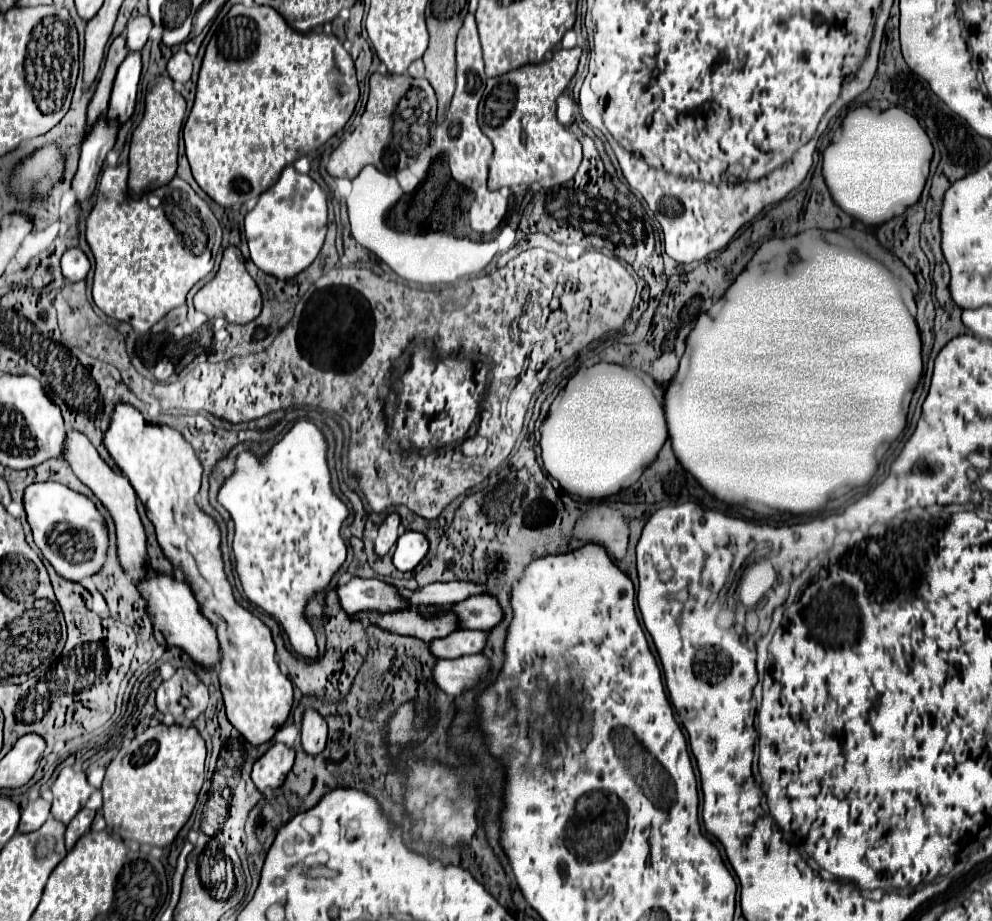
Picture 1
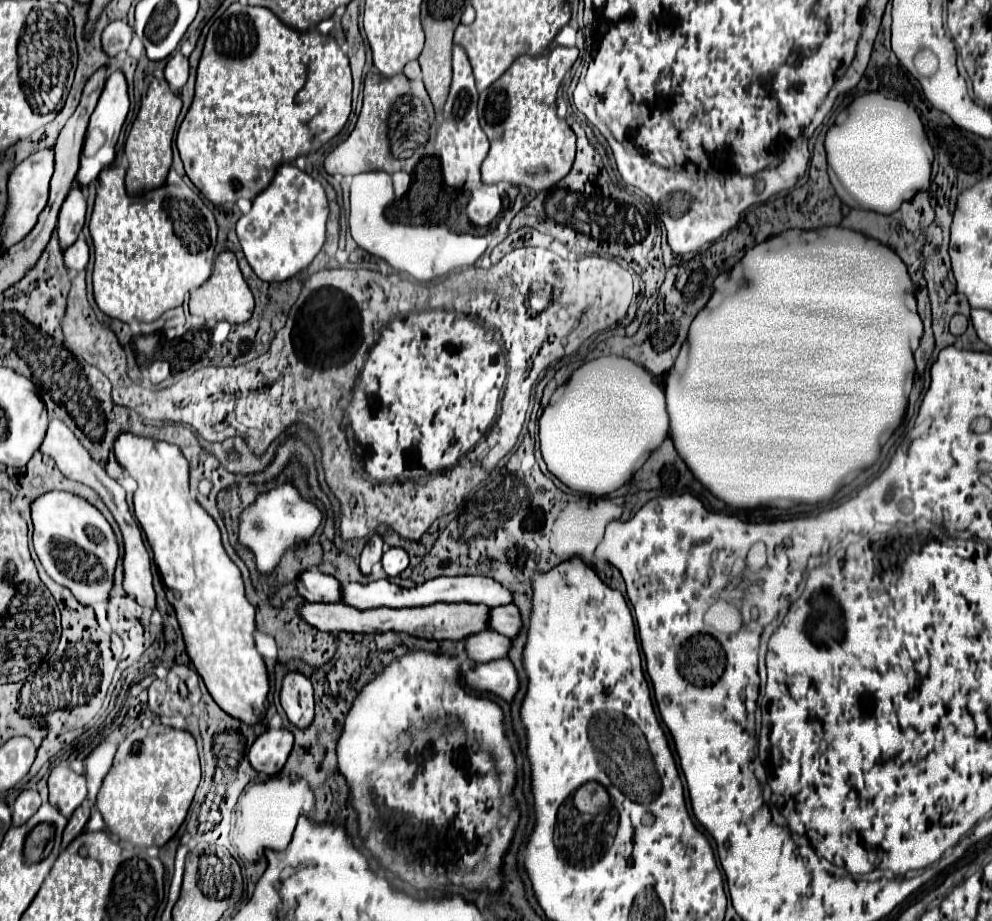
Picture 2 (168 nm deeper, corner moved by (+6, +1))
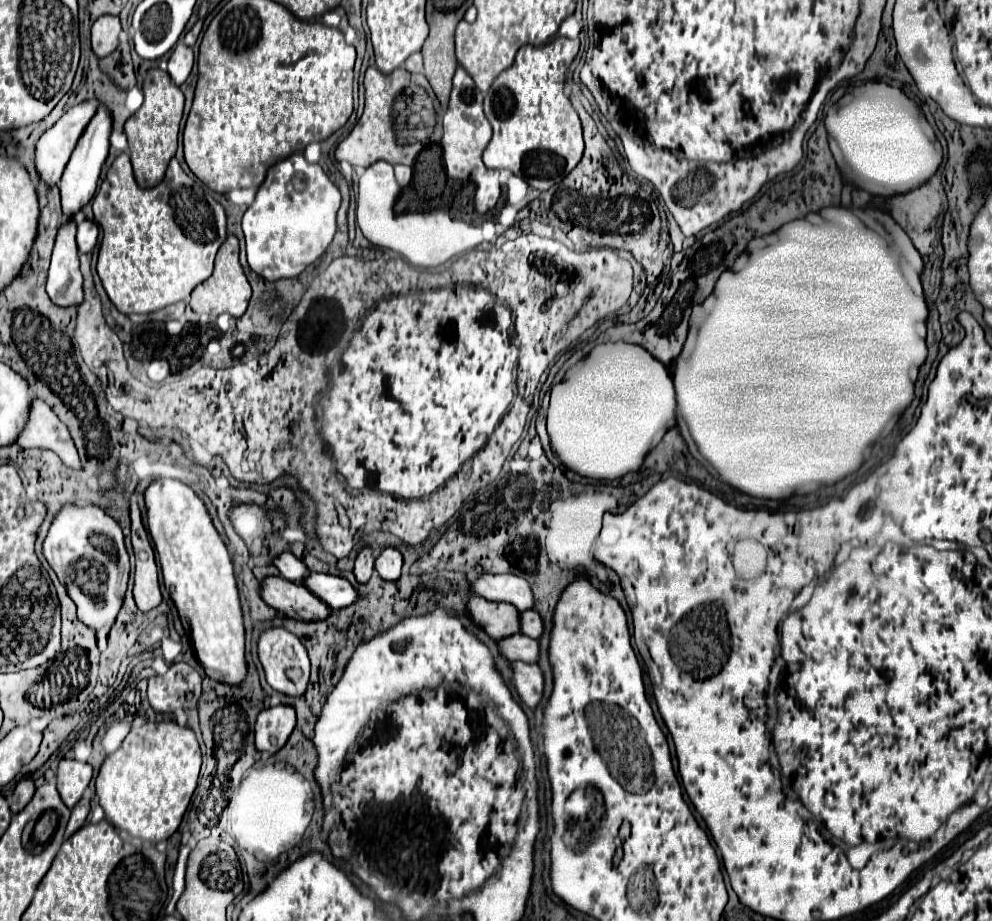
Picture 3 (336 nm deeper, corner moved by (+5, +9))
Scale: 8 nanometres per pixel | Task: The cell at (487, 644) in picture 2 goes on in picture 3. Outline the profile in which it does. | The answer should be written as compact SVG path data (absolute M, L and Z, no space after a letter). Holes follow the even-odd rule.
M513 633L509 637L503 637L503 641L497 641L499 653L507 659L507 661L527 661L527 663L535 663L537 655L539 655L539 645L535 639L523 635L523 633Z

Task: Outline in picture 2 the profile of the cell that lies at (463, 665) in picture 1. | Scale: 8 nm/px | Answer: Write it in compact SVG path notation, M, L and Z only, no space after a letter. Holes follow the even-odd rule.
M498 659L476 665L468 671L466 681L478 691L490 691L502 697L506 703L512 703L520 689L520 679L510 659Z

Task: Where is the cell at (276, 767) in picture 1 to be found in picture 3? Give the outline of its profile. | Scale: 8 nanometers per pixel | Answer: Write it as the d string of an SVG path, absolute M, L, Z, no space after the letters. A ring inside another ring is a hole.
M271 707L259 713L255 723L255 747L257 751L265 751L275 755L289 739L295 729L295 711L293 707Z

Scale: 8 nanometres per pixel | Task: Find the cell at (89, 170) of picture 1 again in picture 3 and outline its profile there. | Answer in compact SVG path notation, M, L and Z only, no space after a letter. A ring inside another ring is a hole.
M67 219L55 237L47 293L55 305L79 305L83 301L83 277L79 271L79 255L77 255L77 219Z

